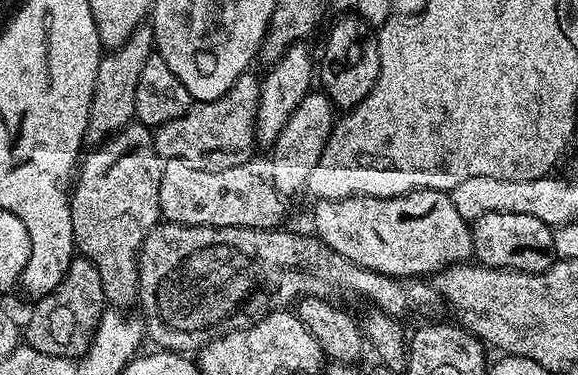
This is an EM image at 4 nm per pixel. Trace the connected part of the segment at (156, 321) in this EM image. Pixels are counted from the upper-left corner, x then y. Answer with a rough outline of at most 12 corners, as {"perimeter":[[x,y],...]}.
{"perimeter":[[161,221],[139,313],[198,352],[302,298],[397,320],[438,295],[289,228]]}

